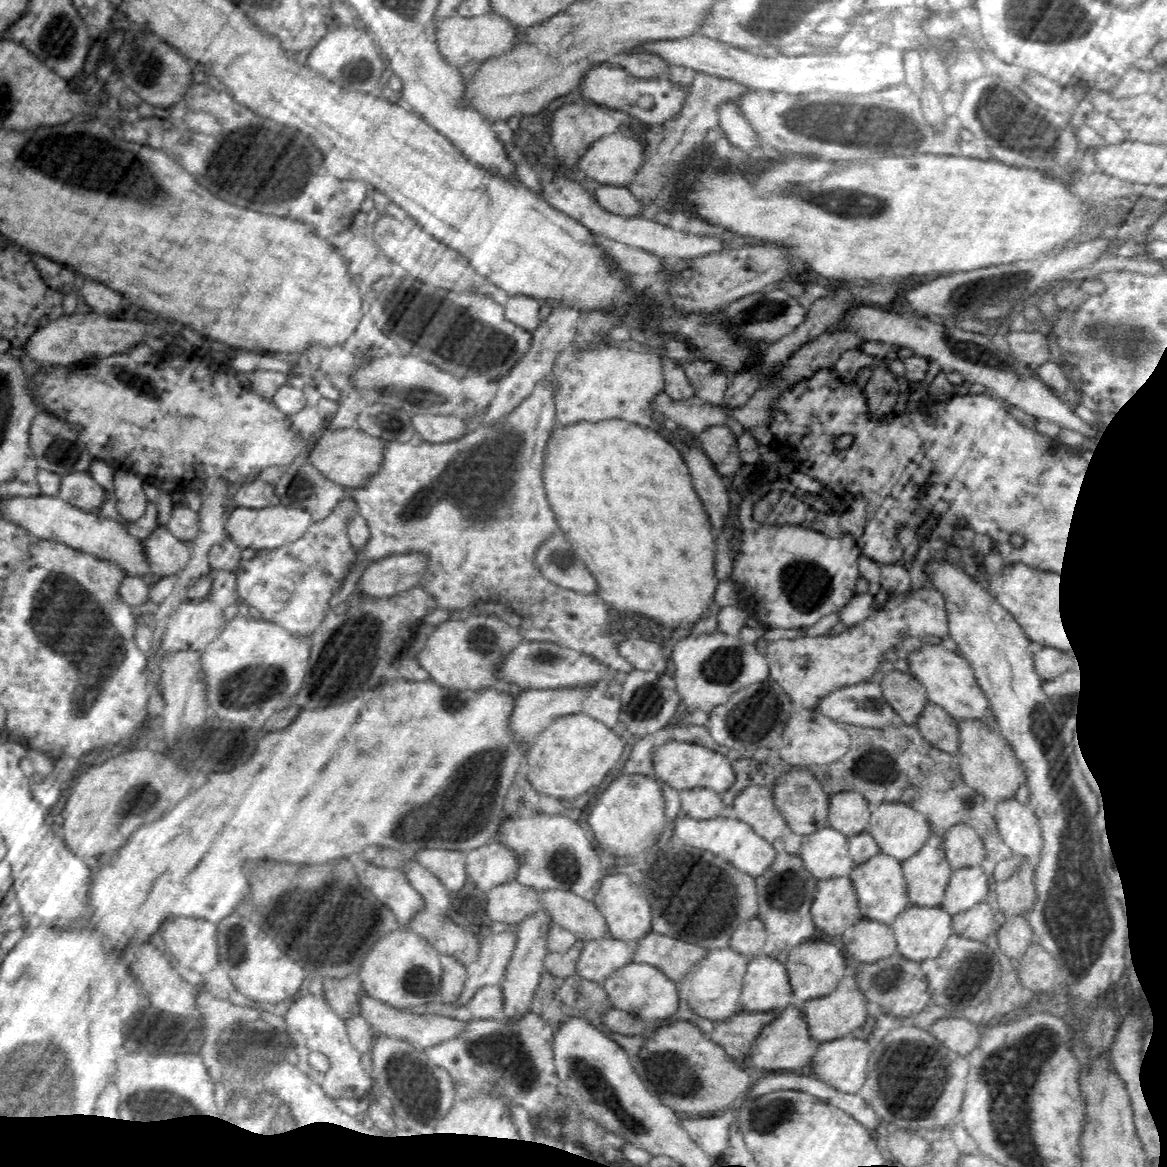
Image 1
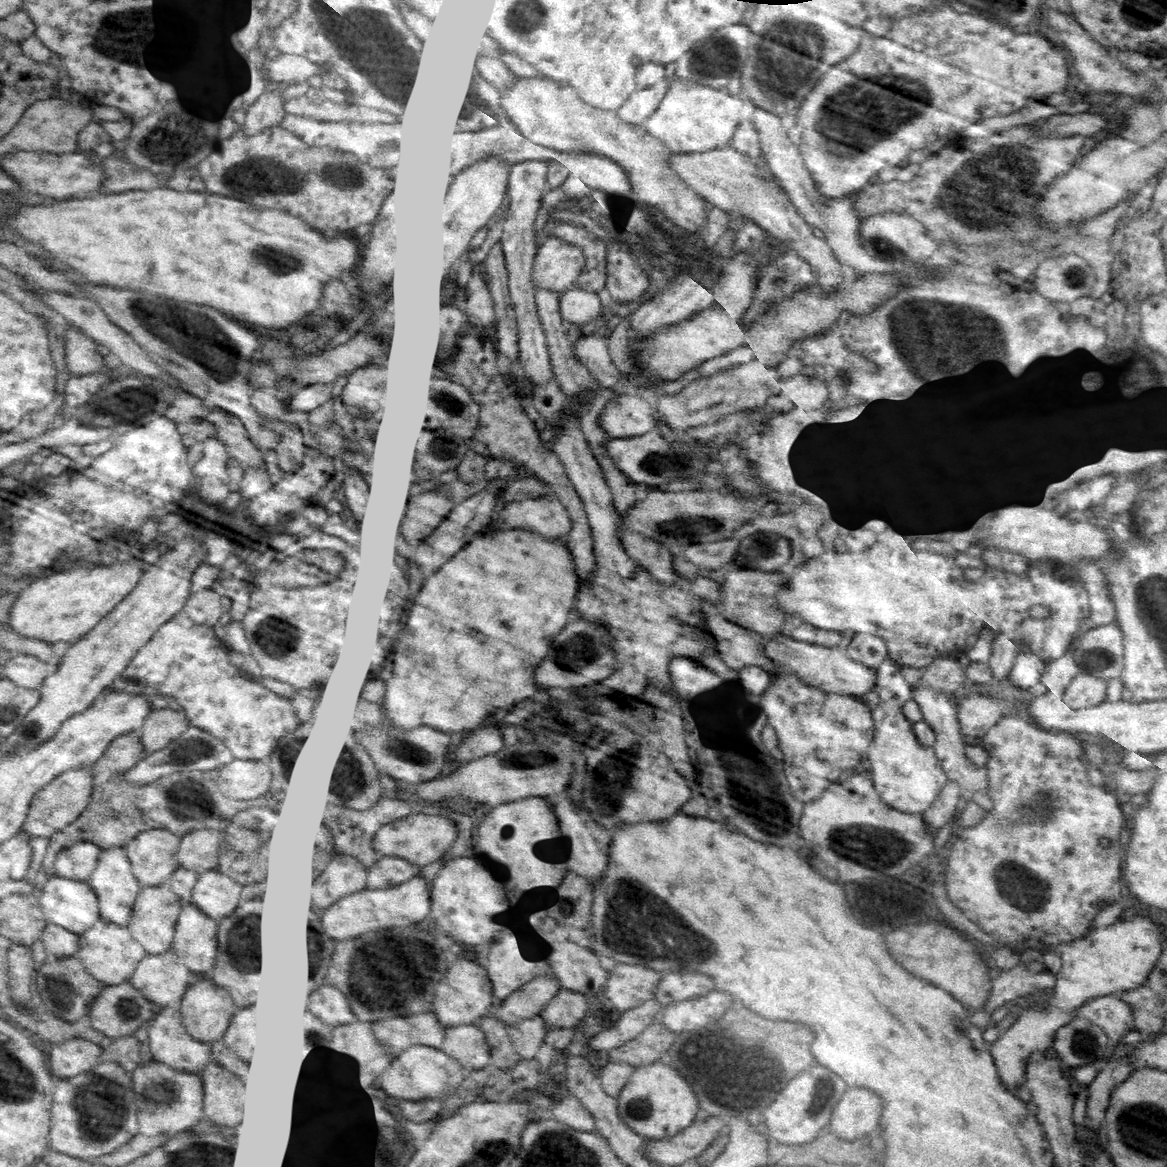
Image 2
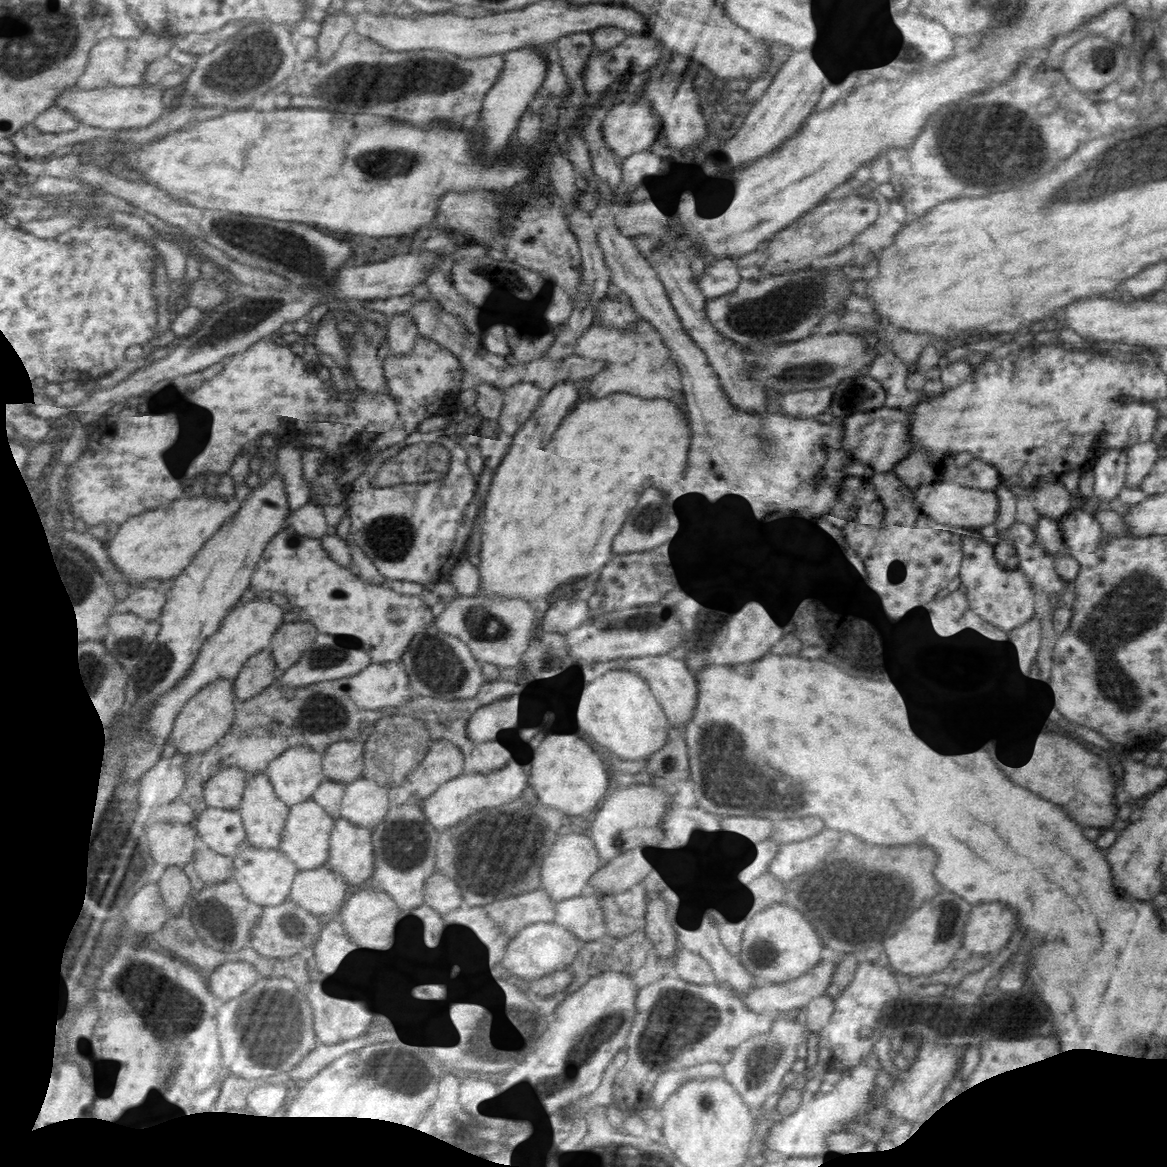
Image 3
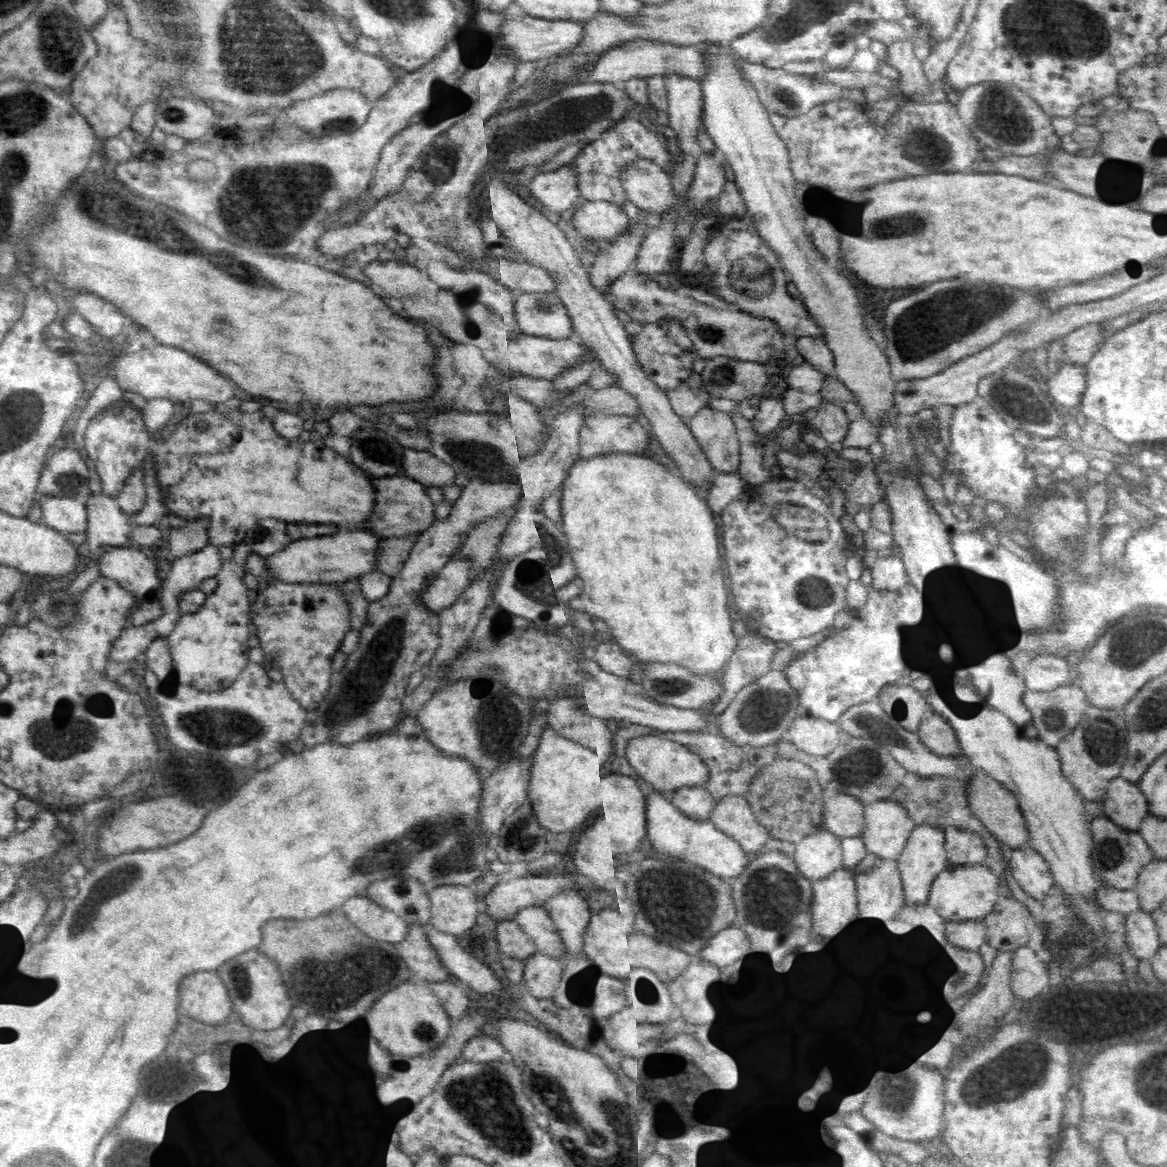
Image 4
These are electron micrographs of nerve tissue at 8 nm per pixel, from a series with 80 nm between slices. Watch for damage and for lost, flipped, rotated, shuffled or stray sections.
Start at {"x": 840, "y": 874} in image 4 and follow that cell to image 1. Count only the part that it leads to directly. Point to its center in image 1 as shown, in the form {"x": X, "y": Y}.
{"x": 835, "y": 908}

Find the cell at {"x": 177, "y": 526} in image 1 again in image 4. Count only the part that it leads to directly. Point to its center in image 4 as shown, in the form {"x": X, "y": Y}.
{"x": 186, "y": 538}

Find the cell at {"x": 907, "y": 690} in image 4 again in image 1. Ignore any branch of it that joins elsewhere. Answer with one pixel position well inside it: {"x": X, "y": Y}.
{"x": 907, "y": 696}

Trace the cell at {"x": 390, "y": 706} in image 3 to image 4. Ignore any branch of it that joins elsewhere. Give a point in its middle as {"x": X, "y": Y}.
{"x": 816, "y": 737}

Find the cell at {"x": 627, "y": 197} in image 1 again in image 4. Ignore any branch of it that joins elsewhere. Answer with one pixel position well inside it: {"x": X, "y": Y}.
{"x": 599, "y": 220}

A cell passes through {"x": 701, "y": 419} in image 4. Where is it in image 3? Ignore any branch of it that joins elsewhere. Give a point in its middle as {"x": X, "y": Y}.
{"x": 519, "y": 401}

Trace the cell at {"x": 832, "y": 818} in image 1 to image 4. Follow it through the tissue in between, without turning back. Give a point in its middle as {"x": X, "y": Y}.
{"x": 844, "y": 814}

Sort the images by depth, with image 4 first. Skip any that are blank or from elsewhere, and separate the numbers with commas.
4, 2, 3, 1

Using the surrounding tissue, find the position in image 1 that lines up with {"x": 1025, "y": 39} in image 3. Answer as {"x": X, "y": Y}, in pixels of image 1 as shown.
{"x": 232, "y": 55}

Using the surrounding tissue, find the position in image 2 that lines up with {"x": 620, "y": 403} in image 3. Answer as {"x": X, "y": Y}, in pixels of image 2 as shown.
{"x": 525, "y": 533}

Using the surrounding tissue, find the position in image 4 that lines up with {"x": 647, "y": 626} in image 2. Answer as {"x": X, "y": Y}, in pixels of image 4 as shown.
{"x": 483, "y": 553}

